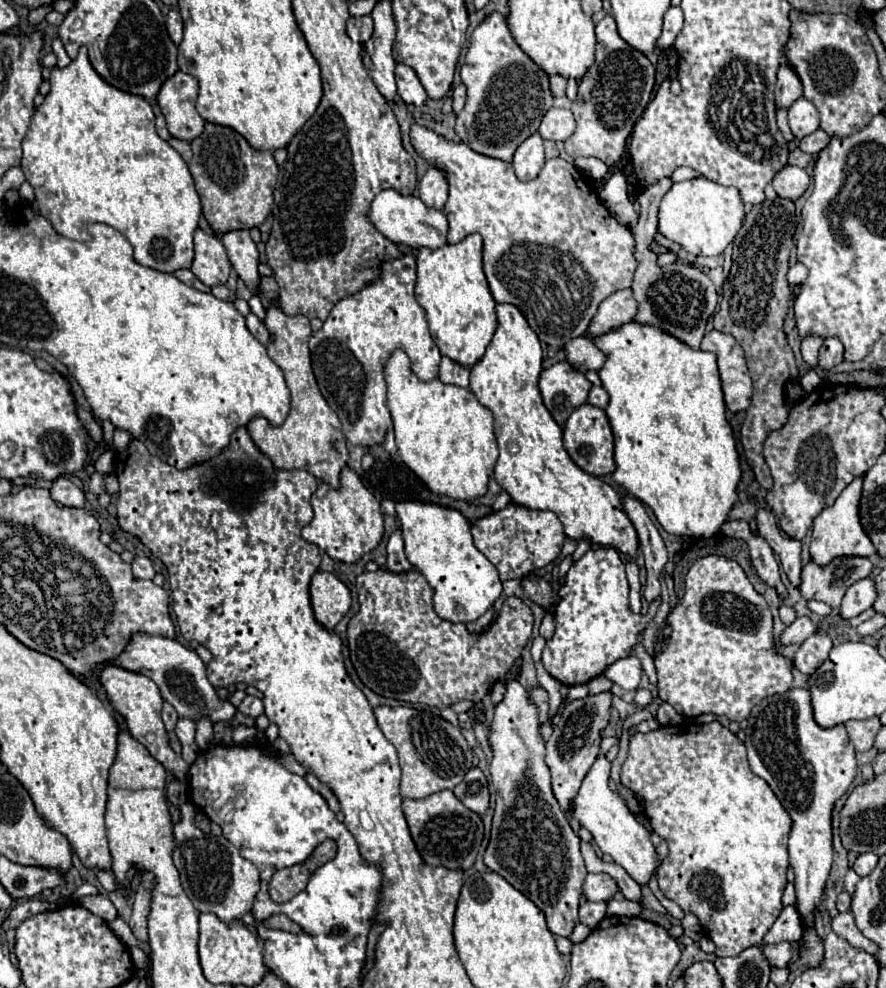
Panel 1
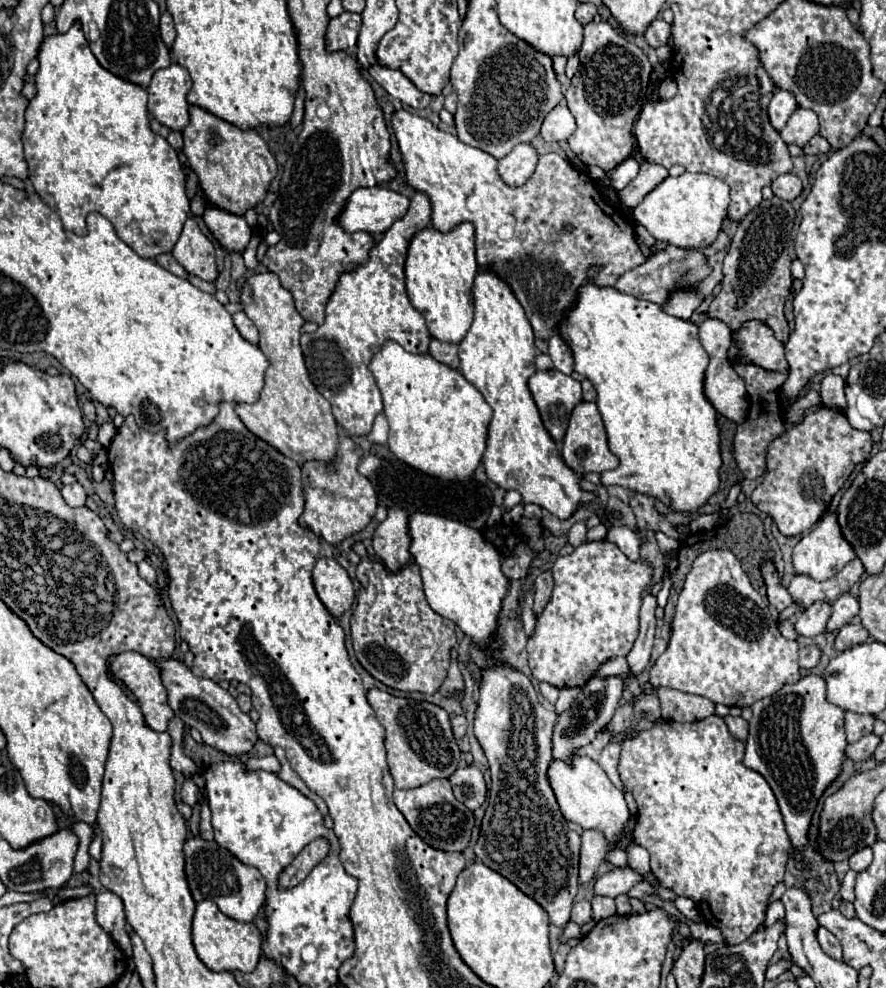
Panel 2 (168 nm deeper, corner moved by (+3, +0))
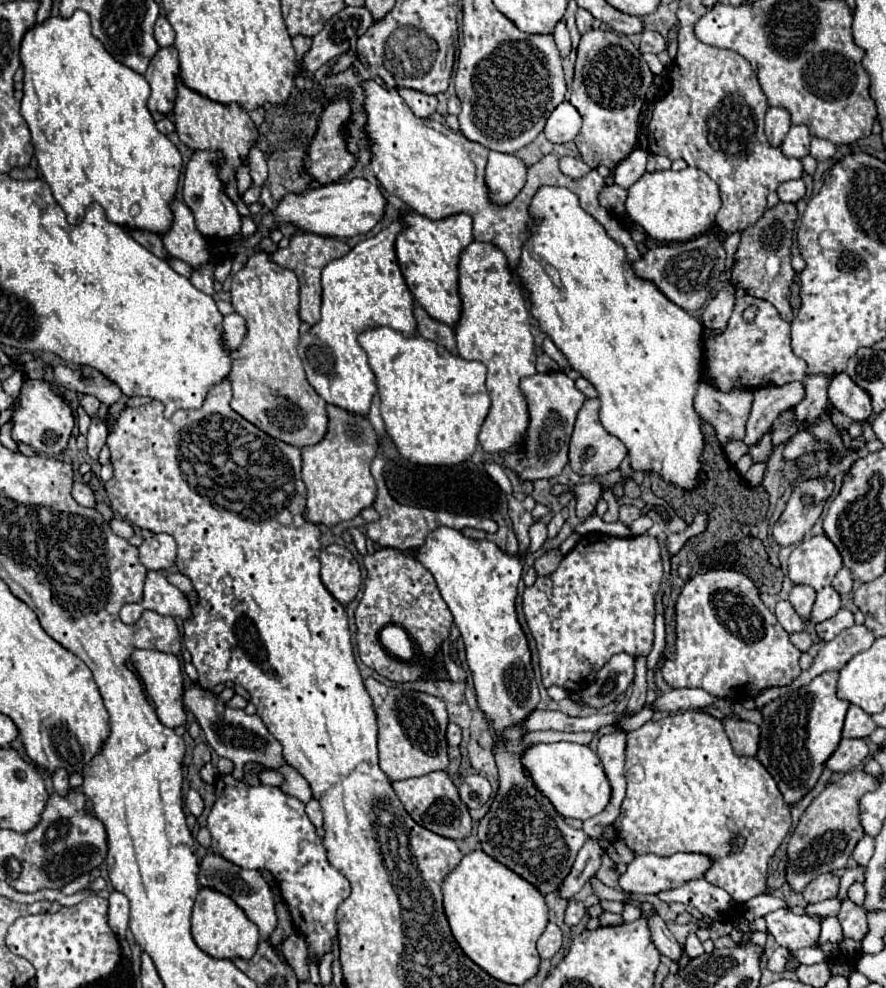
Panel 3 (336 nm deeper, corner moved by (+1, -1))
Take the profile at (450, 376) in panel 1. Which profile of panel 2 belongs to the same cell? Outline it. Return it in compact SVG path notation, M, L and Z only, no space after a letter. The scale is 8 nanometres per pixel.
M432 338L432 340L430 340L430 354L432 354L438 362L448 364L450 368L458 368L458 366L460 366L458 346L456 346L456 344L450 344L450 342L442 342L442 340Z

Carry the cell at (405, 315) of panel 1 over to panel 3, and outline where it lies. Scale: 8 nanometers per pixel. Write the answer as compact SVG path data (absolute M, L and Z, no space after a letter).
M402 219L390 223L386 229L382 229L378 235L358 243L348 255L330 261L322 271L322 319L300 337L298 355L306 369L308 383L316 389L316 393L328 403L336 405L348 413L354 415L368 415L372 397L376 395L376 377L368 365L366 351L358 343L358 335L362 335L368 329L374 327L390 327L394 331L400 331L404 337L416 335L416 323L414 323L414 299L412 293L404 281L404 275L400 271L394 243L400 231L404 231L406 225Z

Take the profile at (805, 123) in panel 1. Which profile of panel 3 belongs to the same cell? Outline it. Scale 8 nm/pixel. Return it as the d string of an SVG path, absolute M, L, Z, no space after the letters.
M802 123L802 125L792 125L790 131L786 133L786 139L782 141L780 149L782 149L782 153L784 153L786 157L796 157L796 159L800 159L800 157L808 155L810 139L812 139L812 135L810 135L808 125L804 125L804 123Z

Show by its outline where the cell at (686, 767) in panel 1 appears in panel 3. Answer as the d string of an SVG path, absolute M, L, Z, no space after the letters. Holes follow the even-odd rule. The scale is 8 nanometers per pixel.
M680 711L680 713L674 713L670 717L664 717L660 721L648 721L646 725L642 725L640 729L636 731L630 731L626 735L626 783L628 783L628 793L626 793L626 799L622 801L622 811L620 811L620 817L618 821L614 823L616 831L620 837L626 839L628 847L636 853L636 855L644 855L644 853L654 853L658 857L670 857L674 853L700 853L700 855L706 855L710 857L712 865L708 867L708 871L704 873L704 879L710 883L710 885L716 885L720 889L724 889L732 899L730 899L730 911L728 911L728 919L732 921L734 927L738 927L738 919L742 915L742 907L740 903L744 901L750 901L752 897L760 895L766 891L766 881L768 881L768 861L770 857L774 855L774 851L780 847L780 843L784 841L784 837L788 835L790 831L790 809L788 805L784 803L782 799L782 793L778 791L774 779L770 777L770 773L758 763L756 757L744 757L744 755L736 755L726 733L724 733L724 727L718 719L714 719L712 715L706 715L704 711ZM736 837L742 837L744 839L744 845L738 847L736 843L732 843Z

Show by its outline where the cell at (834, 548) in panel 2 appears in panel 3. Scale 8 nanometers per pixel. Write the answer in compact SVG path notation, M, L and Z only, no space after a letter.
M814 535L790 553L788 567L792 583L804 583L820 591L842 569L842 555L826 535Z

